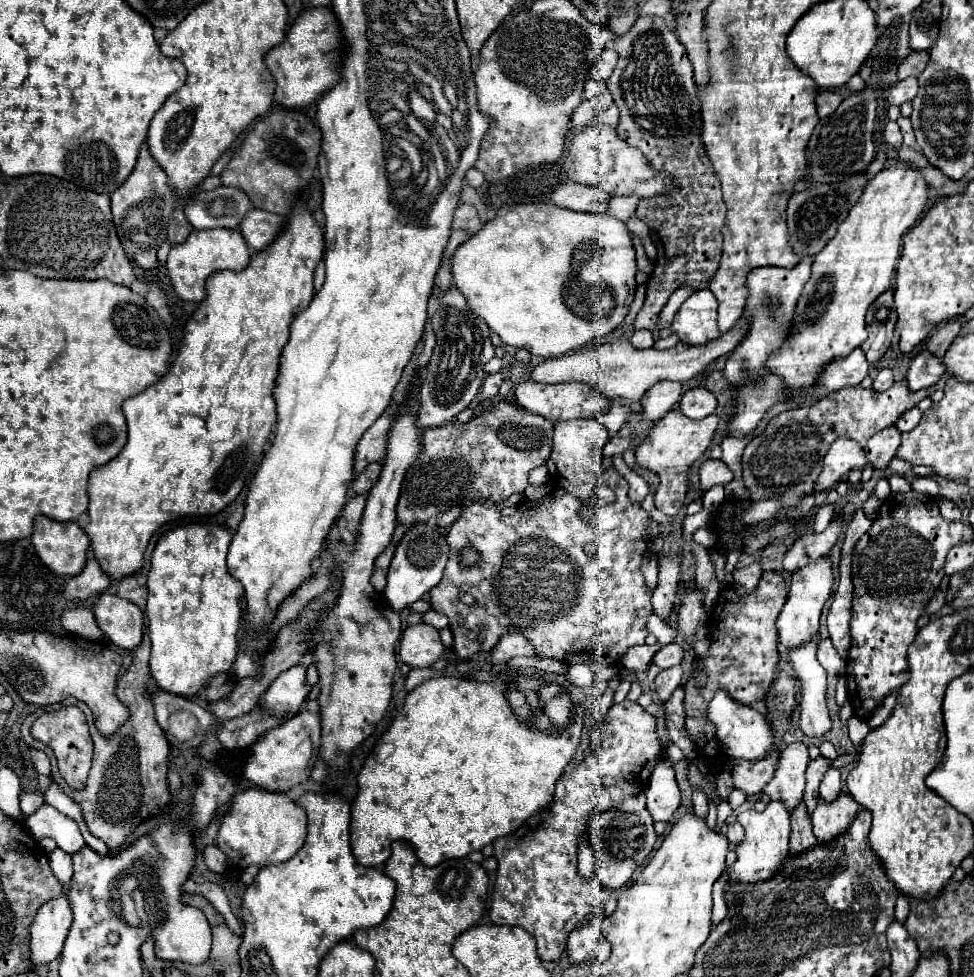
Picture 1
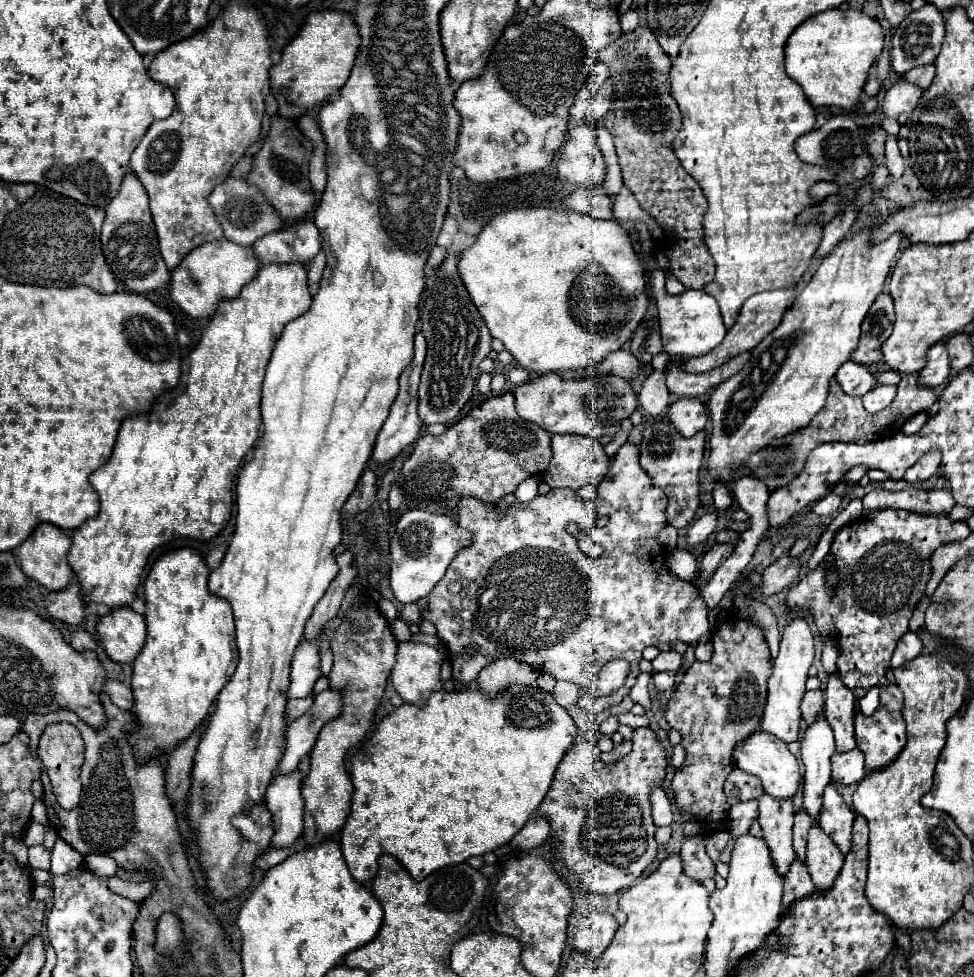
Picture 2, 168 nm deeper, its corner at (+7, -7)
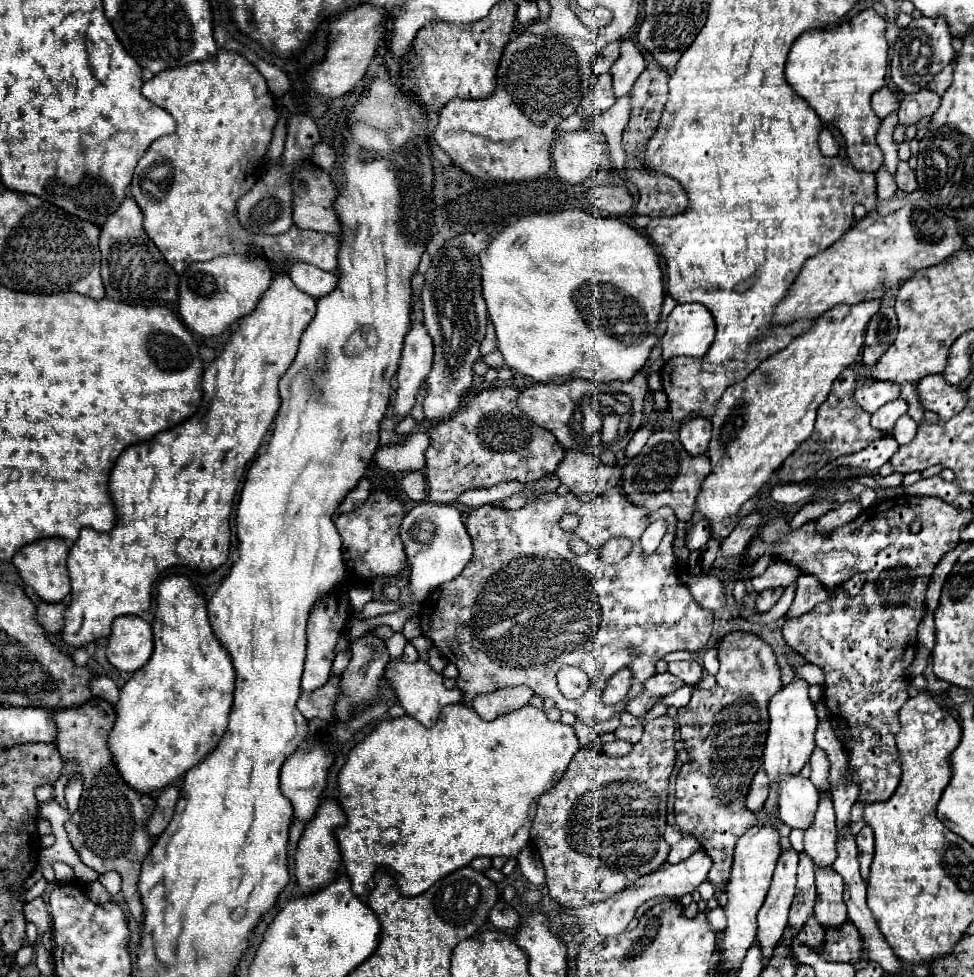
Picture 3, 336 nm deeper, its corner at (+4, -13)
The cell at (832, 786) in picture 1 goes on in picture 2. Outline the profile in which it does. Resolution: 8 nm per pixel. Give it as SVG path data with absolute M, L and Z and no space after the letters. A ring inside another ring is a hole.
M829 784L823 792L823 810L819 812L817 824L833 838L833 842L841 848L843 854L847 854L851 846L853 820L855 814L851 814L851 808L845 804L835 786Z

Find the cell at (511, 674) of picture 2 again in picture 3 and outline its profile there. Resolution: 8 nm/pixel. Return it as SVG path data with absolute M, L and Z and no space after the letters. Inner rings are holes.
M512 686L512 688L496 690L492 694L476 696L476 700L472 702L472 708L482 720L494 720L498 716L510 714L510 712L526 706L532 696L534 696L534 692L530 688Z

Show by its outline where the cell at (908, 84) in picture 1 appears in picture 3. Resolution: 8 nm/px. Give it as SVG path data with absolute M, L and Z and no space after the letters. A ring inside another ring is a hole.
M920 90L918 94L906 94L900 110L898 110L898 118L902 124L916 124L918 120L932 116L938 110L940 104L940 96L932 90Z

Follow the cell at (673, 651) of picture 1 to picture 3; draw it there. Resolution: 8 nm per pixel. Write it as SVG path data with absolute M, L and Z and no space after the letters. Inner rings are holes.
M690 660L690 662L670 662L668 672L678 676L688 686L698 686L698 682L702 680L704 668L694 660Z

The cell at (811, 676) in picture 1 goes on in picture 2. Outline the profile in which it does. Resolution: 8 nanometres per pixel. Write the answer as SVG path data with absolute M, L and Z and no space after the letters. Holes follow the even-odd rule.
M819 712L817 718L807 724L801 736L801 758L805 764L805 790L803 790L803 808L813 820L821 810L821 796L825 786L831 782L831 754L835 754L835 740L825 712Z

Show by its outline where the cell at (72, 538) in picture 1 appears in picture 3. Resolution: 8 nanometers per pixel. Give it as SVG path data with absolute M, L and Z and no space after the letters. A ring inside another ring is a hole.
M44 538L32 544L26 544L20 548L12 564L18 568L22 580L34 588L34 592L44 600L44 602L62 602L70 594L70 580L68 580L68 570L66 570L66 558L68 558L68 544L62 538Z

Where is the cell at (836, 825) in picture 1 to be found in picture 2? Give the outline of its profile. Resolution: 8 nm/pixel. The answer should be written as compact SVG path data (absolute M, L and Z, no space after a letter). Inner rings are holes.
M811 826L807 836L807 868L815 882L815 888L819 892L827 890L833 880L839 874L839 868L843 866L843 852L819 830L819 826Z

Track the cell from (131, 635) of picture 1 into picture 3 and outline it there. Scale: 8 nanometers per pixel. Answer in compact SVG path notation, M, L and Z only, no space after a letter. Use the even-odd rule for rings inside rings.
M118 616L112 624L106 656L122 672L140 670L152 656L152 626L140 616Z

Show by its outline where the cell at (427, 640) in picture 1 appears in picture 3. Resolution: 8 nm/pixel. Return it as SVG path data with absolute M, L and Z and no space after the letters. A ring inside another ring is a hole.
M396 660L394 664L388 666L386 670L386 678L390 680L390 684L394 686L394 692L398 696L398 702L400 706L406 710L406 714L410 714L412 718L416 718L420 724L424 724L426 728L434 726L438 716L440 716L440 710L448 704L456 704L456 702L462 702L462 692L458 688L446 688L444 686L444 678L442 674L434 672L430 668L430 664L426 662L412 662L412 664L406 664L402 660Z

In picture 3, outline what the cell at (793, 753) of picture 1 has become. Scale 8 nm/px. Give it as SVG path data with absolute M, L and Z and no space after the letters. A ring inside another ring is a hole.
M784 850L778 858L768 896L758 910L756 942L762 948L762 960L768 960L772 956L788 924L788 910L796 892L796 868L798 854L794 850Z

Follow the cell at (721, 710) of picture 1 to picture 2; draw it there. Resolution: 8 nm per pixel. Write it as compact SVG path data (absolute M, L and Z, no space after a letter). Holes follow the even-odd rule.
M755 730L753 734L749 734L743 742L735 746L733 762L743 772L761 778L765 792L775 798L793 798L793 794L797 792L797 784L801 780L797 758L787 750L787 744L775 738L773 734L767 734L763 730Z

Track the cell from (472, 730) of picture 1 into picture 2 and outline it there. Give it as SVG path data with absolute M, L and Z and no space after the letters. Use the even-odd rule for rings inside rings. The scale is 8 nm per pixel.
M511 684L493 698L481 690L465 690L465 692L437 690L437 692L431 692L431 696L427 698L427 702L423 706L401 704L377 726L377 732L373 734L369 744L365 744L361 748L361 752L357 752L351 760L351 782L353 782L355 792L351 798L351 814L347 816L345 826L341 830L341 852L345 856L345 862L347 862L353 878L357 882L369 882L375 876L377 858L381 856L381 850L385 854L393 854L409 870L411 878L423 880L425 876L429 876L431 872L435 872L443 866L459 864L471 856L483 856L485 852L493 852L493 850L509 844L511 838L523 828L523 824L529 820L529 816L543 802L545 794L551 788L555 770L557 770L559 762L563 760L565 752L575 742L575 736L577 736L577 726L575 726L575 722L573 724L569 722L567 710L553 700L551 692L545 692L537 686Z

